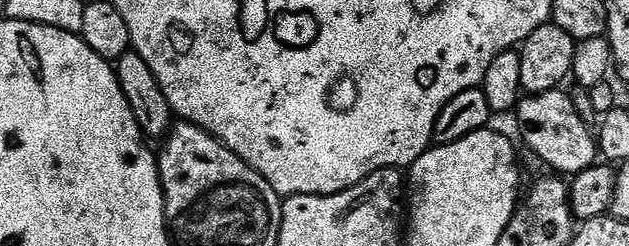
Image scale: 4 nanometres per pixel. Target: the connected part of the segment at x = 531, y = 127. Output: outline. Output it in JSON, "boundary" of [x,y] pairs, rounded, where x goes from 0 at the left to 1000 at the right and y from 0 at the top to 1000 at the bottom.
{"boundary":[[[895,362],[879,370],[863,370],[859,386],[839,382],[827,398],[817,455],[816,480],[825,496],[825,533],[831,545],[831,565],[838,577],[838,598],[863,663],[871,663],[878,679],[878,699],[895,720],[913,720],[925,703],[930,687],[943,675],[949,646],[949,565],[941,520],[933,512],[924,476],[917,467],[903,374]]]}

